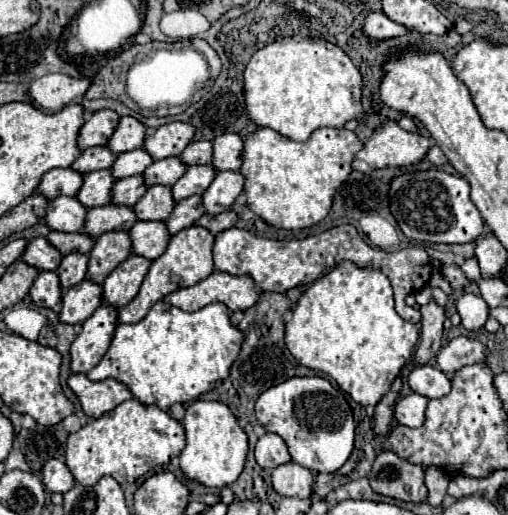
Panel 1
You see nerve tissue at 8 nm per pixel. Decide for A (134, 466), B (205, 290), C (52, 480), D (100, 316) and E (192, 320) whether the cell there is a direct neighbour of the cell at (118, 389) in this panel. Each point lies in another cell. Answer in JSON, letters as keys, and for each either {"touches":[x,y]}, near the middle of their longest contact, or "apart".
{"A":{"touches":[111,409]},"B":"apart","C":"apart","D":{"touches":[79,372]},"E":{"touches":[112,378]}}

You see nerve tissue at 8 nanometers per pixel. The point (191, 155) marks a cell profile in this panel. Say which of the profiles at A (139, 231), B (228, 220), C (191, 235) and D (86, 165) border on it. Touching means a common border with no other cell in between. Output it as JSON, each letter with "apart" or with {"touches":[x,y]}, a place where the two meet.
{"A":"apart","B":"apart","C":"apart","D":"apart"}

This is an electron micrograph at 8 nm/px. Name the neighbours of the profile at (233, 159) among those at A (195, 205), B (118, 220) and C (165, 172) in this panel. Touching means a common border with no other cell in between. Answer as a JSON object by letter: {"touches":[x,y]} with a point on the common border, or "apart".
{"A":"apart","B":"apart","C":"apart"}

